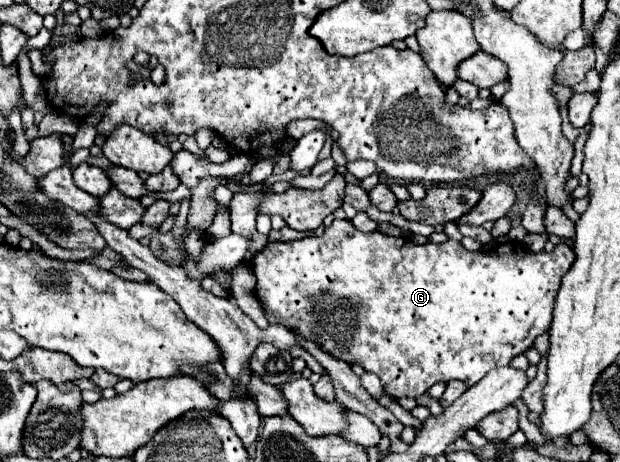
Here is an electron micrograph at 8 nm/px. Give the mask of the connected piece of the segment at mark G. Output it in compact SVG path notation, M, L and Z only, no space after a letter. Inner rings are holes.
M334 220L332 226L328 226L322 236L300 238L292 242L268 242L262 250L258 250L252 256L252 260L248 260L248 266L252 268L256 276L254 294L268 322L276 322L276 324L286 326L288 330L296 330L300 332L300 336L304 336L304 340L320 342L324 352L332 352L332 356L336 356L338 360L344 360L346 364L358 364L366 372L376 374L378 378L382 378L386 394L398 400L404 396L418 398L436 382L464 380L472 386L480 382L486 376L486 372L490 372L492 368L508 366L516 354L522 354L524 350L532 346L538 334L548 332L550 322L552 322L552 312L554 312L554 298L560 288L560 280L570 270L572 262L574 262L574 252L566 244L556 246L554 252L550 254L548 252L534 254L534 252L528 252L520 242L508 242L508 244L500 244L496 250L488 254L480 254L480 252L464 250L464 246L456 240L448 240L444 244L422 244L420 246L420 244L414 244L410 238L394 238L394 236L382 234L380 230L364 234L350 220Z

